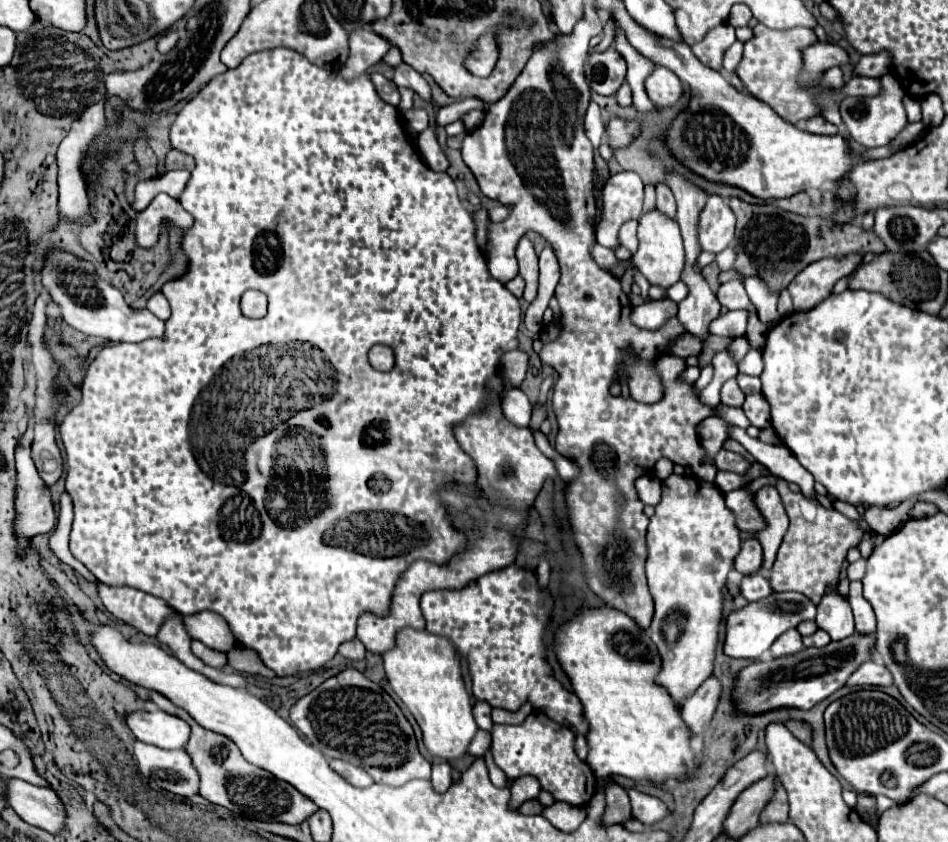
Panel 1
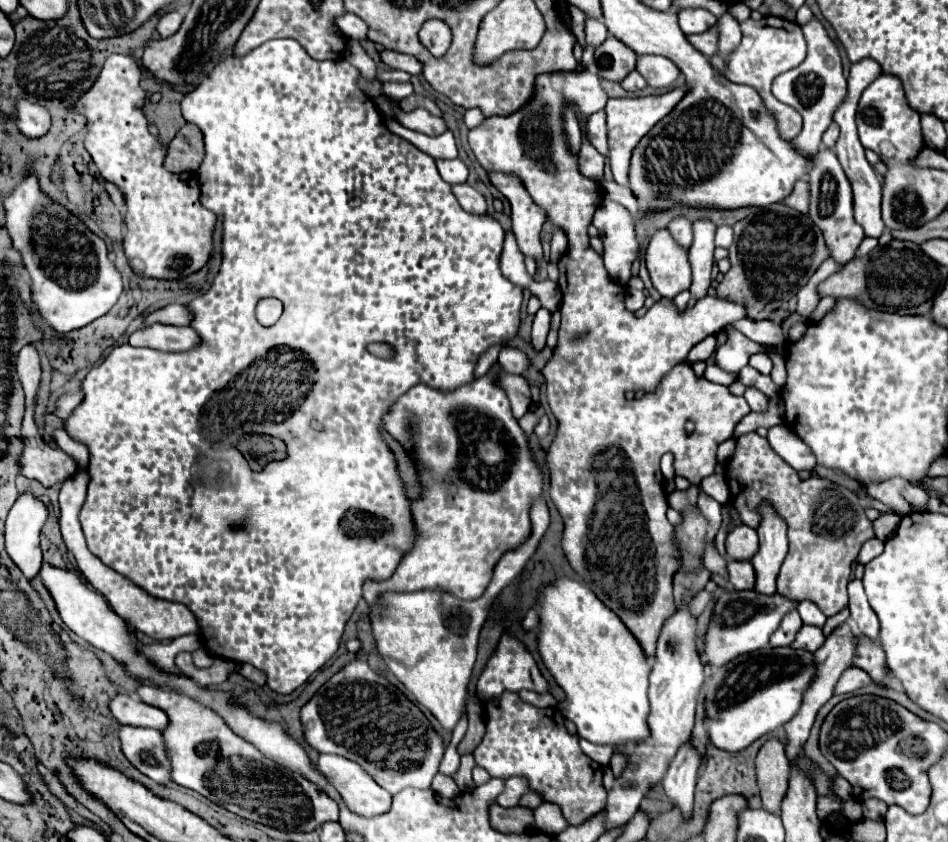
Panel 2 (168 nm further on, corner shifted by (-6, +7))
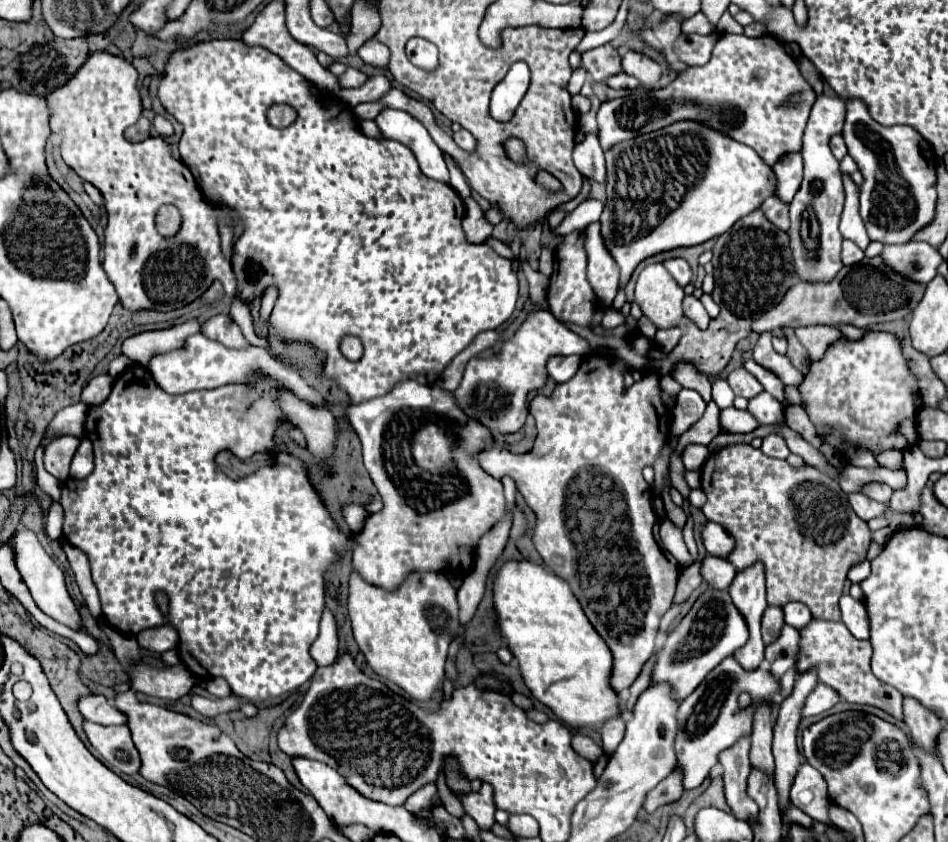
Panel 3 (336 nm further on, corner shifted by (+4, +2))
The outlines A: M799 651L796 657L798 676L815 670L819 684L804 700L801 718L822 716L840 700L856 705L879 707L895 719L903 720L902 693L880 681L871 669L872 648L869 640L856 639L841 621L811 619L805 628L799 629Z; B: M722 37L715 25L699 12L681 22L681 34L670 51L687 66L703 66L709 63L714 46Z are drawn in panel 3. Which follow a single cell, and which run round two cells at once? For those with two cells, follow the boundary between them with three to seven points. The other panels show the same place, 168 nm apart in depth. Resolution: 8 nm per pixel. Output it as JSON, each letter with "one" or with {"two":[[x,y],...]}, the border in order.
{"A":{"two":[[819,683],[822,682],[832,688],[841,698]]},"B":{"two":[[715,31],[703,35],[681,33]]}}

